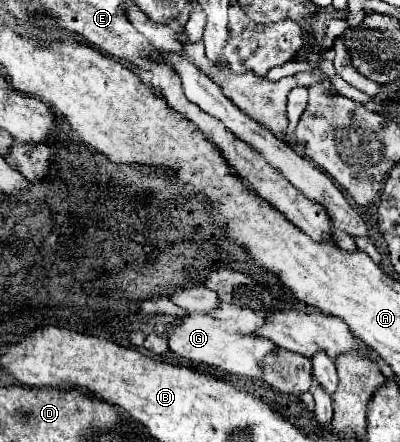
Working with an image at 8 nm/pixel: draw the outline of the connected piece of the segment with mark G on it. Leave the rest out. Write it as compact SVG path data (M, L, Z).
M220 303L218 311L190 313L188 317L180 317L180 325L170 333L170 349L188 361L220 367L232 375L262 381L264 357L278 349L278 345L274 345L270 339L256 335L258 327L262 327L262 321L266 319L252 309Z

